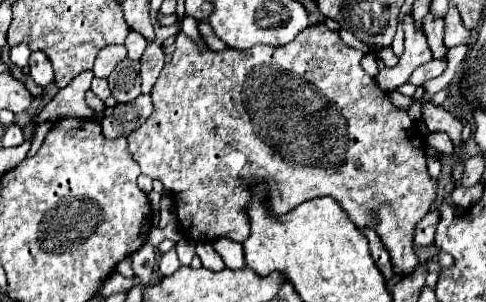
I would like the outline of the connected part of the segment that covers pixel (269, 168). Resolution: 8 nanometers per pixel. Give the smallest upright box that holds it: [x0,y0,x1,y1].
[129,24,437,276]

